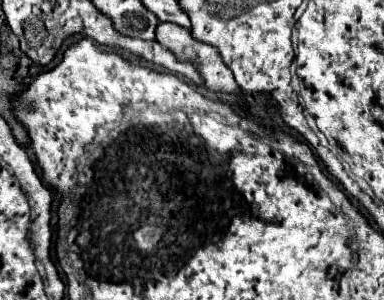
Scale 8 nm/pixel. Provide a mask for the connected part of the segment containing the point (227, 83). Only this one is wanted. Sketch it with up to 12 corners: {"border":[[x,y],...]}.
{"border":[[159,23],[155,41],[195,65],[211,91],[239,89],[217,49]]}

